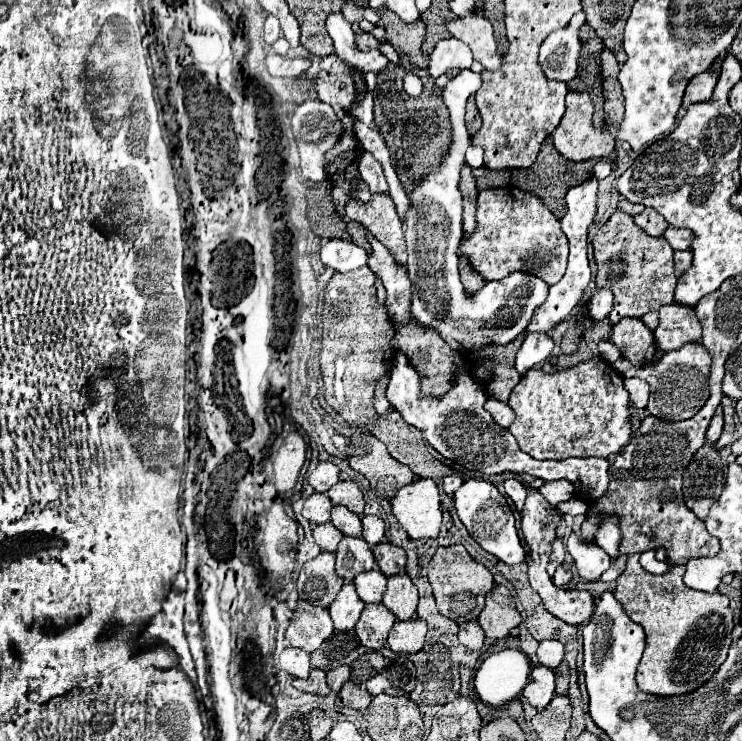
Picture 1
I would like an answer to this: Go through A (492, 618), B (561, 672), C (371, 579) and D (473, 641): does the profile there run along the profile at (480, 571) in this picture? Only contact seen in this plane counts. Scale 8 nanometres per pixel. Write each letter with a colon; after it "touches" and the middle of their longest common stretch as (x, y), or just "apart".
A: touches (484, 602)
B: apart
C: apart
D: touches (467, 621)

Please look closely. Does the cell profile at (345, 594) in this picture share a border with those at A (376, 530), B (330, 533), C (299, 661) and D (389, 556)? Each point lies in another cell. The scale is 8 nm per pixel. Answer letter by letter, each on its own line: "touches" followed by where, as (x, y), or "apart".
A: apart
B: apart
C: apart
D: apart

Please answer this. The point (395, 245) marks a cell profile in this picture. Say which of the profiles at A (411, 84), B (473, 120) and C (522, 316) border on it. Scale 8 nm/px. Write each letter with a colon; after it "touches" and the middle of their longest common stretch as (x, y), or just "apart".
A: apart
B: apart
C: touches (404, 242)

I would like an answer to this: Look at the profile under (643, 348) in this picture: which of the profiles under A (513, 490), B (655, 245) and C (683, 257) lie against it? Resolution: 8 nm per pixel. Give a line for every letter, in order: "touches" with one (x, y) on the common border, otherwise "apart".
A: apart
B: touches (626, 317)
C: apart

